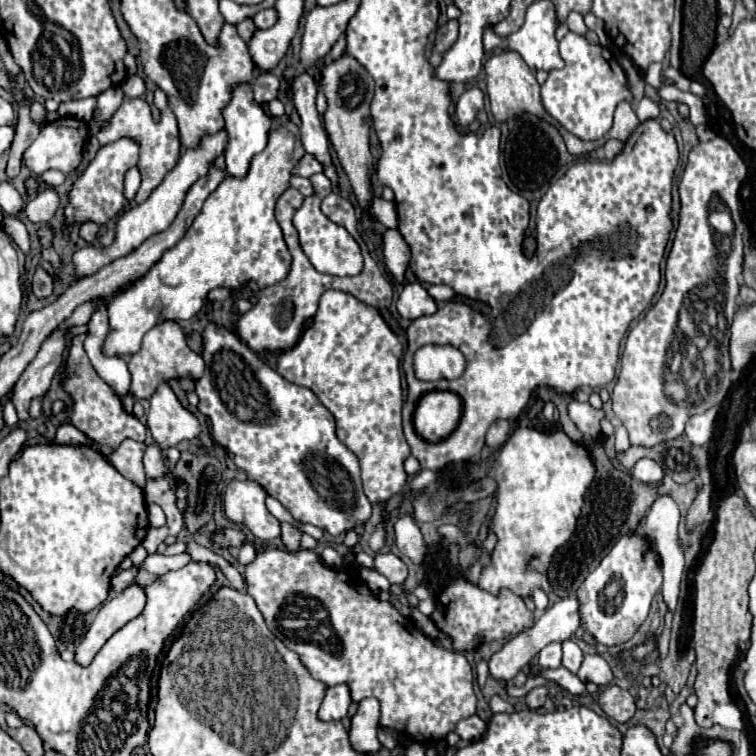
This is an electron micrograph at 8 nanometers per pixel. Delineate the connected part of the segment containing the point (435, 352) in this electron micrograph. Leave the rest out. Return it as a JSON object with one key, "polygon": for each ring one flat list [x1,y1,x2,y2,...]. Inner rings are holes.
{"polygon":[[425,345,414,355,419,380,453,380,465,372,465,356,451,345]]}

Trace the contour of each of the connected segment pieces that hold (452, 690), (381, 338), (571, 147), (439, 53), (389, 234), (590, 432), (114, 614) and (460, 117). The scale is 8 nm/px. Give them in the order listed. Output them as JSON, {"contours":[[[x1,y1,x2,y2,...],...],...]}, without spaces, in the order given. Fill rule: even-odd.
{"contours":[[[263,550,255,556,253,562,249,562,245,566,245,584,247,584,247,592,249,596,253,596,253,600,257,602,259,612,265,618,265,624,269,626,269,630,289,648,293,650,299,660,303,662,303,666,311,672,311,676,315,680,321,680,325,686,337,686,337,684,347,684,351,690,351,700,353,702,361,702,363,698,377,698,381,704,381,718,379,718,379,726,383,728,391,728,395,732,399,732,401,736,409,736,415,742,423,742,423,740,443,740,449,732,455,730,457,722,463,718,469,718,475,714,475,706,477,706,477,696,473,692,473,670,467,662,467,658,461,652,455,650,447,650,437,646,429,636,425,636,421,630,417,630,417,626,407,620,405,616,401,616,401,624,399,624,399,610,391,604,391,602,383,602,377,596,373,596,373,592,367,588,367,584,359,578,353,576,349,572,343,570,335,570,335,568,327,568,321,558,313,552,313,550,297,550,297,552,289,552,289,550]],[[327,290,319,300,319,310,313,316,311,326,303,330,299,342,293,348,277,354,277,372,289,382,313,390,321,404,333,414,337,424,337,438,347,444,359,458,365,496,369,502,379,502,385,506,407,484,403,462,411,456,411,450,405,442,402,426,404,398,400,361,404,352,398,334,403,329,387,308,376,309,359,302,347,292]],[[557,124,557,128,559,128,559,132,561,132,561,136,563,136,565,144,567,144,567,150,569,150,571,154,575,154,575,156,589,154,589,152,595,148,595,142,583,142,583,140,579,140,577,136,573,136,571,132,567,132,567,130,565,130,563,126,559,126,559,124]],[[449,20,445,26,441,26,441,28,437,30,433,54,431,54,431,58,429,58,431,66,437,66,439,60,443,58,443,54,455,44,455,40,457,40,457,28,459,28,457,20]],[[387,230,383,236,383,254,385,254,385,266,395,276,397,282,405,282,405,270,411,260,411,252,407,242,397,230]],[[575,398,569,400,567,410,569,410,569,416,573,418,573,422,577,424,577,428,579,428,587,438,597,440,597,436,599,436,599,432,601,432,599,422,601,422,601,418,603,418,603,410,595,410,595,408,591,408,591,404,587,404,587,402,581,404,581,402,577,402]],[[137,584,125,588,113,600,107,600,97,612,89,632,85,634,81,644,75,648,75,662,81,666,89,666,95,654,101,650,101,646,121,626,125,626,129,620,139,616,139,612,143,612,143,604,145,604,143,588]],[[479,88,465,90,455,106,455,114,453,114,455,124,461,128,467,128,475,120,481,108,483,108,483,92]]]}

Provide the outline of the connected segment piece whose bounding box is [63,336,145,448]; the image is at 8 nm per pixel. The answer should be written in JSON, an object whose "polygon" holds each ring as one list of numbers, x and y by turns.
{"polygon":[[83,336,73,338,65,372,69,374,69,378,65,380,63,386,75,402,73,410,69,412,71,422,73,422,75,428,79,428,83,434,87,434,97,444,105,444,105,446,111,446,111,448,117,448,121,444,121,440,125,440,125,438,145,440,145,426,135,416,131,416,123,410,121,398,91,368,89,358,87,358,85,348,83,348]]}

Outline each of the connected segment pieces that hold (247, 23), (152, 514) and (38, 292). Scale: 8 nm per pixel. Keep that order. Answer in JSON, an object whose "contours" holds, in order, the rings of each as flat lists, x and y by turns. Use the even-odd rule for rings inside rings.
{"contours":[[[247,18,247,20,243,20,241,24,237,24,237,32,239,32,239,36,245,40,245,42,249,42,251,40,251,36,253,36,253,32,255,32,257,28,255,28,255,24,253,24,253,20,251,18]],[[149,504,147,510,149,510,149,524,151,524,151,526,159,528,159,526,165,524,165,514,163,514,161,506,157,506,157,504]],[[37,268,35,276,33,276,33,294,37,298,47,298,47,296,51,296,51,292,53,292,51,276,43,268]]]}

